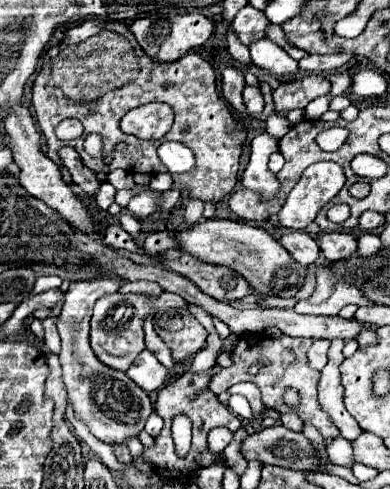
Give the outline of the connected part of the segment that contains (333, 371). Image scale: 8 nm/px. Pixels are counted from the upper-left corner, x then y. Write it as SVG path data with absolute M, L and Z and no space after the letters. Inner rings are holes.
M341 338L331 340L331 348L327 356L329 356L329 362L323 368L321 382L319 382L319 404L331 416L335 426L341 430L341 436L347 440L355 440L361 434L361 430L359 430L359 424L351 418L351 414L345 410L343 386L339 378L339 366L345 360Z

